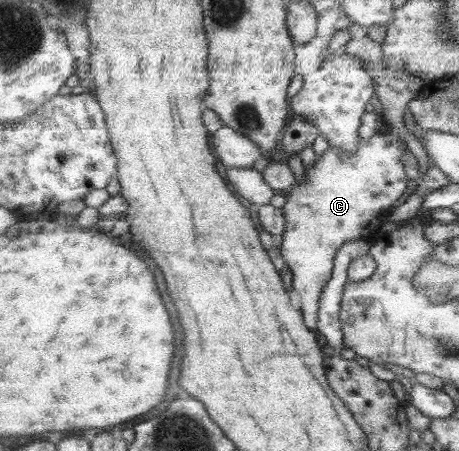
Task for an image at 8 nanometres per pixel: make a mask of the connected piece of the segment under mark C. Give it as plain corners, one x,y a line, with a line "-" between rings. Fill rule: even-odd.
389,125
388,131
377,130
373,135
369,135
369,138
361,138
361,144
353,154
330,146
319,156
315,166
307,170
305,182
295,184
286,194
287,204
283,206
283,212
287,224
280,247
285,262
293,270
293,289
301,297
304,319
313,331
319,329
321,297
325,287
333,278
338,252
349,241
370,241
382,236
381,227
389,217
393,203
406,193
408,176
405,169
405,150
403,150
403,143
406,140
401,135
393,133
392,128

